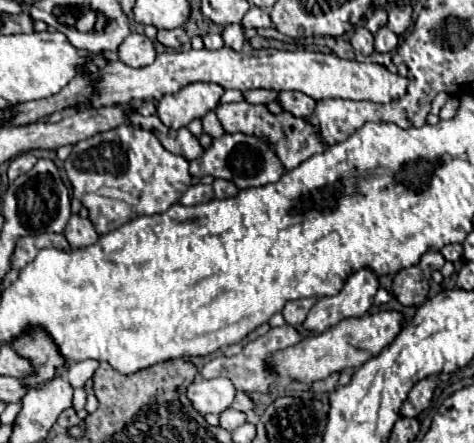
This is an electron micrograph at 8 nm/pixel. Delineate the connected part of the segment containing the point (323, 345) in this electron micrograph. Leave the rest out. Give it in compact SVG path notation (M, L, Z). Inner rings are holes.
M389 309L389 311L377 311L367 313L363 317L349 317L337 323L335 327L327 329L319 335L307 335L297 347L289 347L285 351L277 351L273 355L271 363L277 371L277 375L289 375L301 383L313 383L319 379L329 377L335 371L343 369L357 369L361 363L377 357L387 345L393 343L393 339L399 335L399 331L405 327L403 313Z

